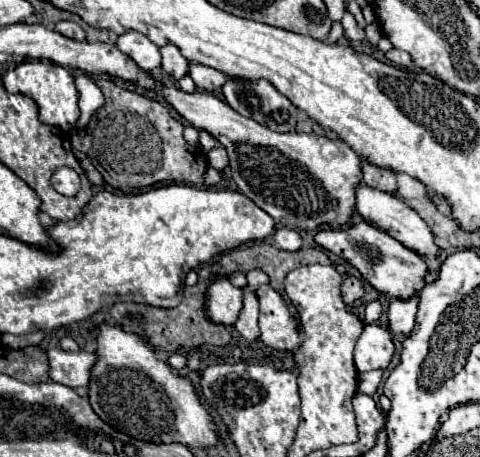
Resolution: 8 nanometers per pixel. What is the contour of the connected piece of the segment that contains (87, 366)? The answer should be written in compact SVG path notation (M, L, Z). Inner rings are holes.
M47 350L49 356L49 378L69 388L89 386L91 366L95 366L97 356L91 352L65 352L65 350Z

